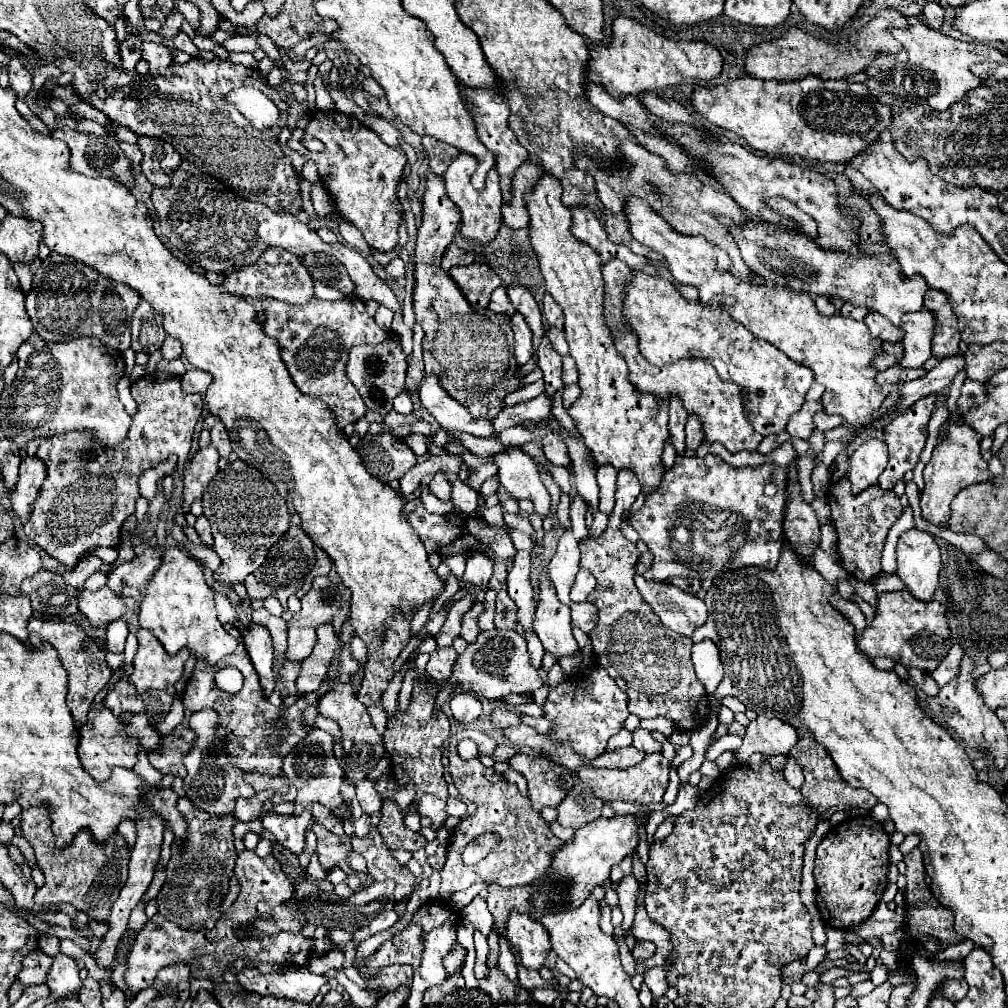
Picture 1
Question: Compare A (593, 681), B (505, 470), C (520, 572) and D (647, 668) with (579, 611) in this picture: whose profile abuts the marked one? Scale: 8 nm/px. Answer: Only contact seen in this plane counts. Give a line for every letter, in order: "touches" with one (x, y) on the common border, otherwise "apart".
A: apart
B: apart
C: apart
D: touches (597, 614)

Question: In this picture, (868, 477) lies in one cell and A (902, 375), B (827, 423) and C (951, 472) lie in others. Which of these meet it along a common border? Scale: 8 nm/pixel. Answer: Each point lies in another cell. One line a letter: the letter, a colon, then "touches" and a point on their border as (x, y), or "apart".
A: apart
B: apart
C: apart

